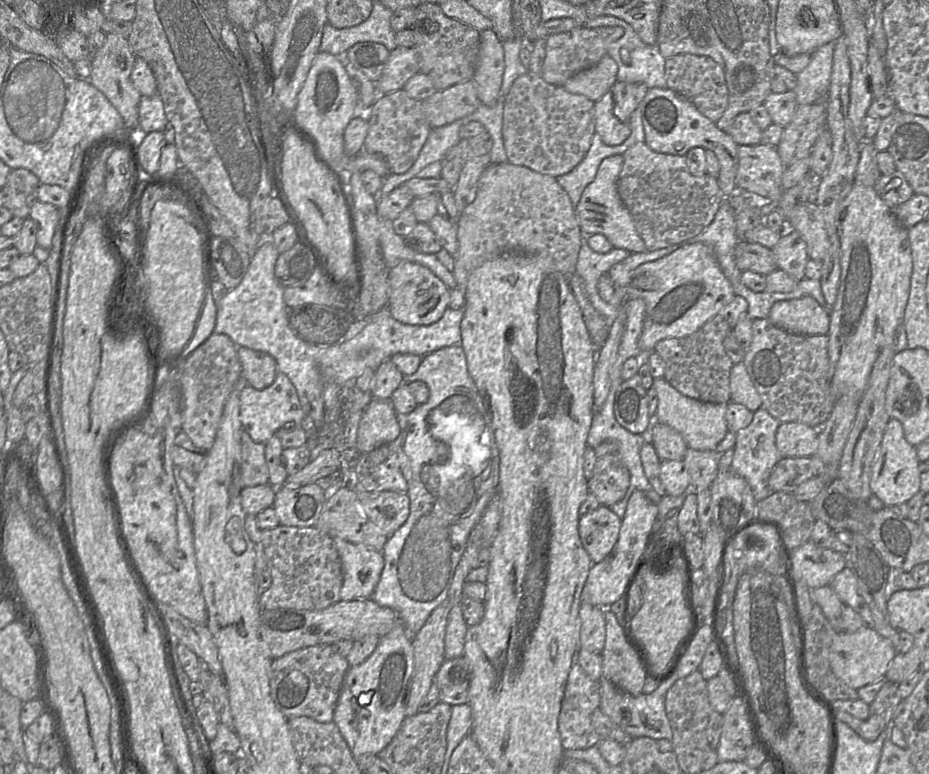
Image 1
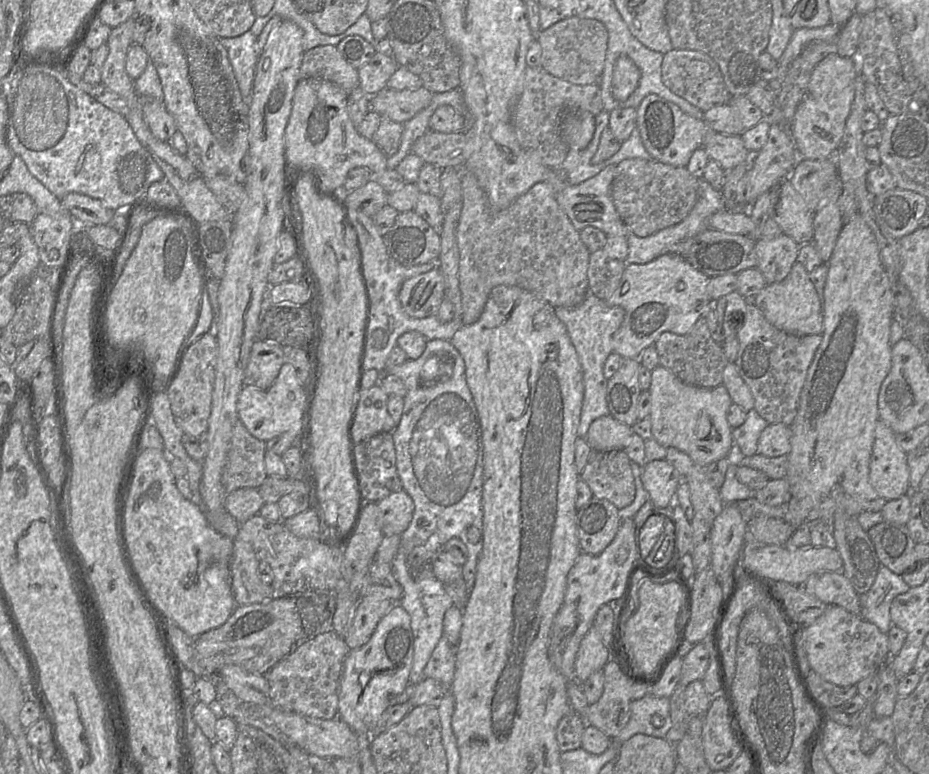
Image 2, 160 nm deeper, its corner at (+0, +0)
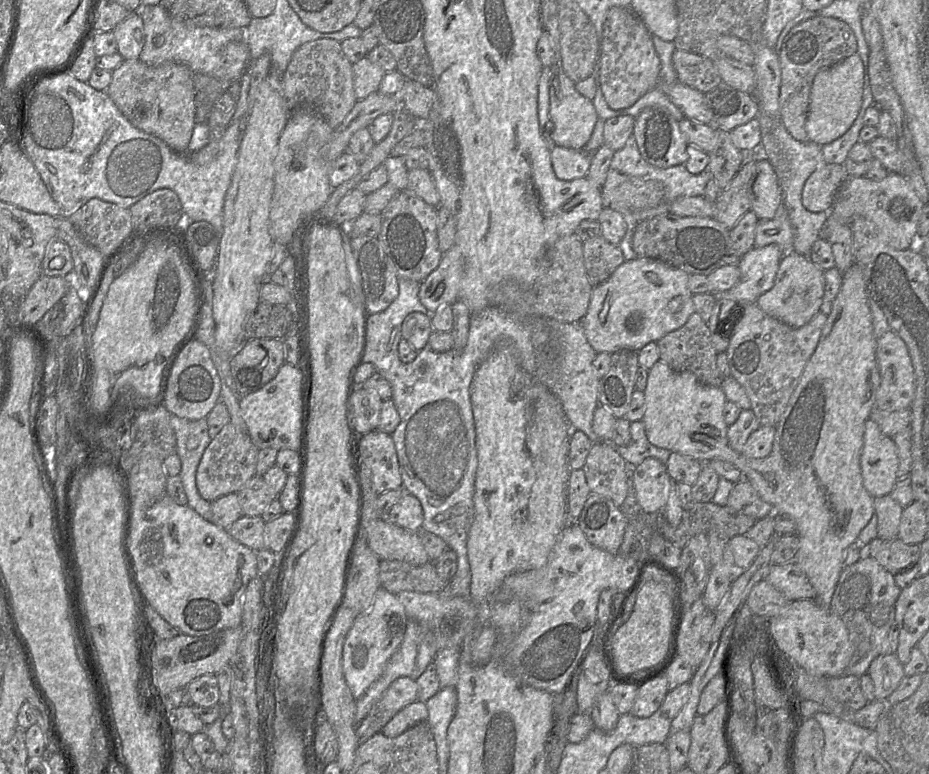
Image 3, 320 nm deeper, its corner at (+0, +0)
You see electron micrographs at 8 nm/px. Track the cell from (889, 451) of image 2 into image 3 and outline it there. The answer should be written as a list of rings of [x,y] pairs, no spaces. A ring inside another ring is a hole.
[[[871,418],[865,421],[864,442],[860,457],[860,467],[864,488],[872,497],[889,495],[898,478],[899,457],[893,439],[883,434]]]

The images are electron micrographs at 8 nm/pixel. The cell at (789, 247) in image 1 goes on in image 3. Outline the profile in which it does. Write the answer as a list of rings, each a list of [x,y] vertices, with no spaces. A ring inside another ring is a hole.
[[[770,244],[764,247],[753,247],[741,257],[737,265],[740,270],[739,282],[729,290],[713,294],[717,300],[730,299],[735,301],[738,307],[734,307],[733,309],[743,309],[740,305],[756,302],[760,295],[773,287],[783,256],[784,252],[777,244]]]

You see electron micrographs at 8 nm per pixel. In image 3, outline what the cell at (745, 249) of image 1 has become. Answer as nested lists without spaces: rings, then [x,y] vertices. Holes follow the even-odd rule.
[[[671,212],[641,221],[634,230],[632,248],[639,257],[662,261],[670,266],[681,269],[688,274],[707,276],[714,270],[725,265],[738,265],[741,257],[733,248],[730,230],[710,217],[677,216]]]

